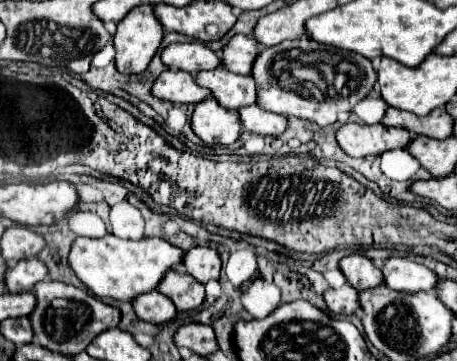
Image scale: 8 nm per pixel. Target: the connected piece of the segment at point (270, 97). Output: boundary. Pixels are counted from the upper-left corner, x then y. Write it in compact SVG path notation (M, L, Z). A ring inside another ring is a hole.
M307 36L263 48L253 62L251 76L257 82L257 104L261 108L283 116L305 118L319 126L337 122L339 112L351 112L353 106L371 92L377 80L365 56L319 44Z

